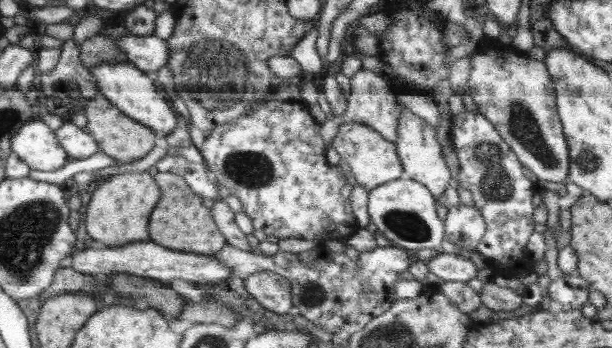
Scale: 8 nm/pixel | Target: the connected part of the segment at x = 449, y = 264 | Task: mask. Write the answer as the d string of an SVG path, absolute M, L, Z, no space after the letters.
M437 254L427 262L428 272L442 278L444 281L467 282L475 278L479 272L471 260L465 260L459 255Z

